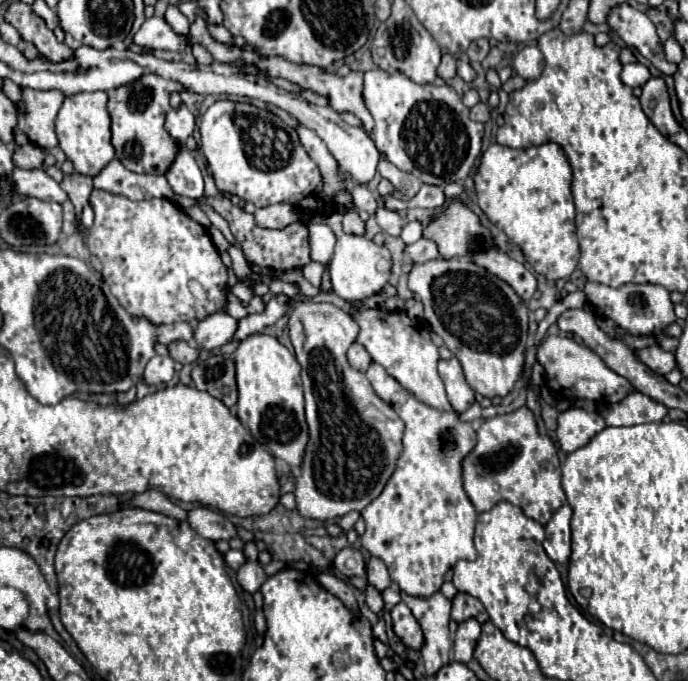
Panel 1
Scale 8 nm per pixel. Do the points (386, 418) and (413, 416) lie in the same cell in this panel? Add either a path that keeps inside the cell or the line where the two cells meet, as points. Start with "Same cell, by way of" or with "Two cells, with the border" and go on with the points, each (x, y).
Two cells, with the border (393, 473), (403, 448), (405, 424), (392, 406), (384, 402), (374, 392), (372, 384), (366, 378), (366, 373)

